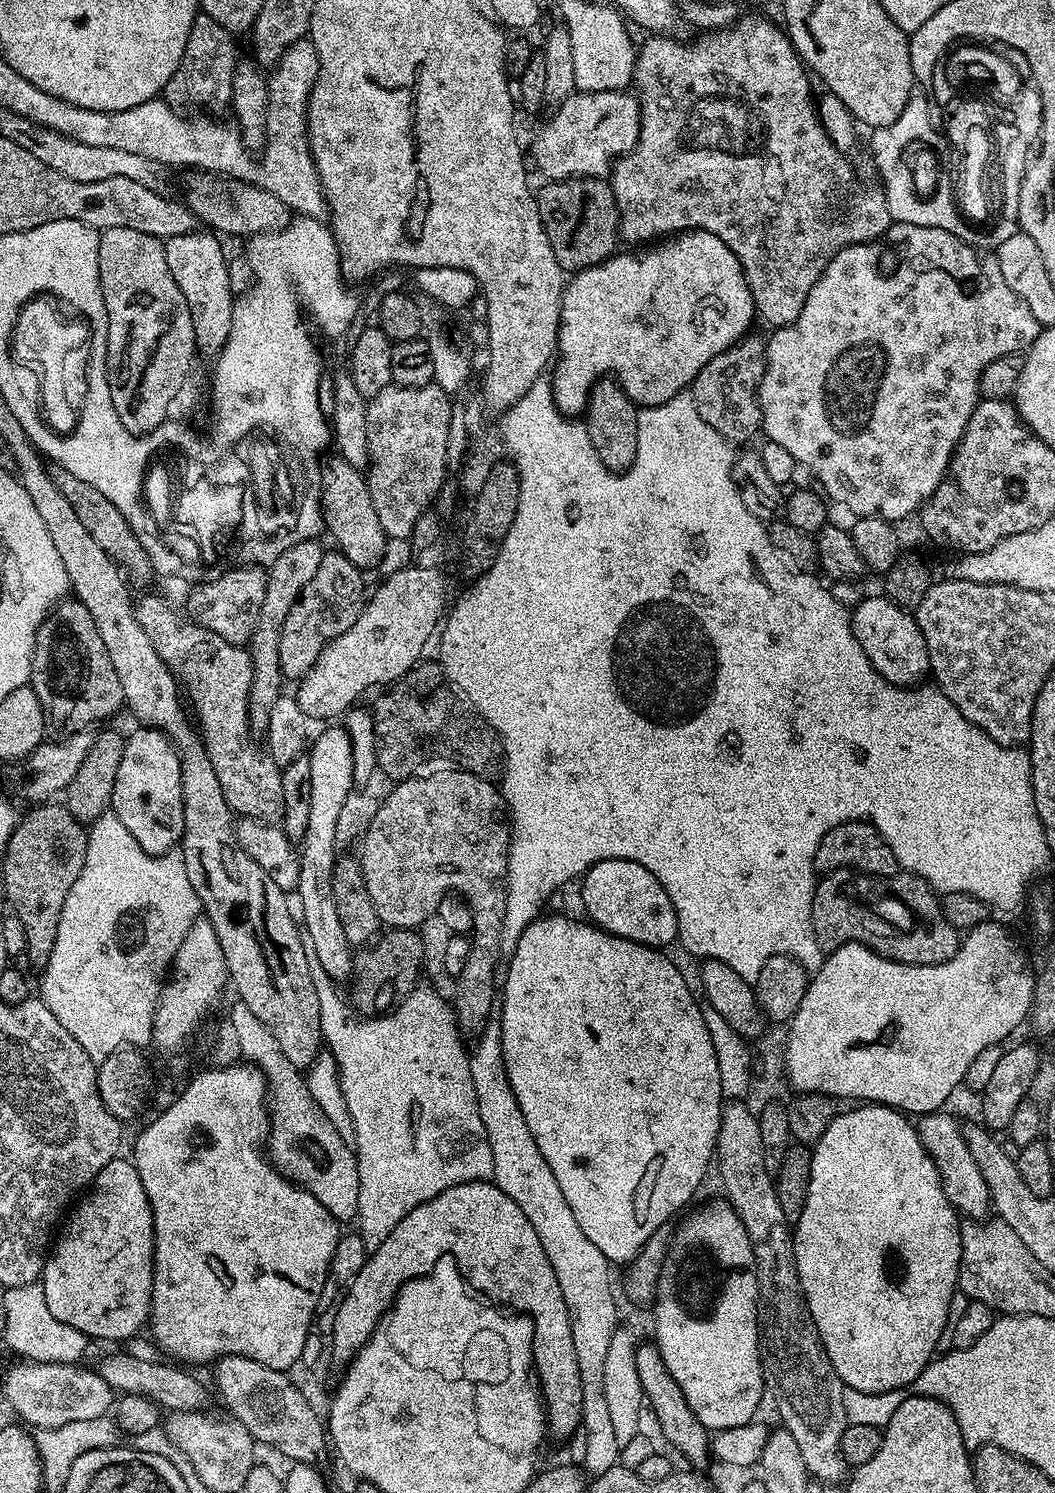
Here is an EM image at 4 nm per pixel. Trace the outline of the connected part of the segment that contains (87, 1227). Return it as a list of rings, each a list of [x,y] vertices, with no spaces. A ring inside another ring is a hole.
[[[128,1158],[122,1159],[109,1159],[108,1164],[97,1174],[90,1184],[92,1193],[69,1218],[60,1241],[58,1236],[42,1269],[46,1306],[52,1319],[63,1327],[78,1330],[81,1336],[87,1336],[93,1341],[128,1340],[150,1320],[154,1218],[150,1198],[146,1198],[146,1186],[142,1186],[135,1163]]]

